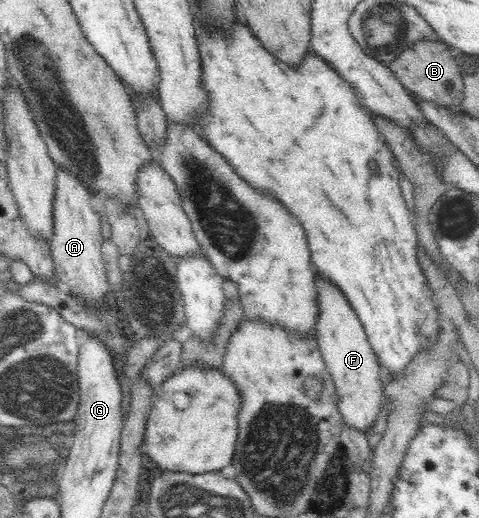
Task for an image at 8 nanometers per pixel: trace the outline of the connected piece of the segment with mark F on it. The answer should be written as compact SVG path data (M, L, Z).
M316 273L316 288L320 313L314 336L332 379L337 409L346 426L370 436L380 409L385 404L385 385L380 380L377 355L367 340L363 325L339 287Z

